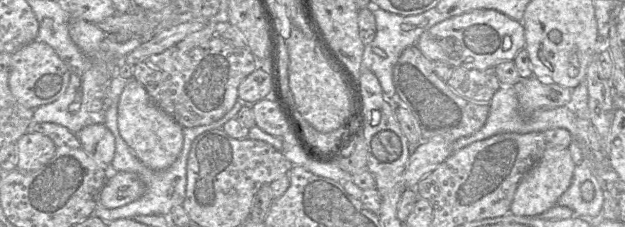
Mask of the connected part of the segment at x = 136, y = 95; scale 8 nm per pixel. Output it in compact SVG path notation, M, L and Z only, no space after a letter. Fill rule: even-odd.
M131 80L120 94L118 129L134 155L153 170L163 170L171 166L183 148L183 127L156 105L145 87L137 80Z

